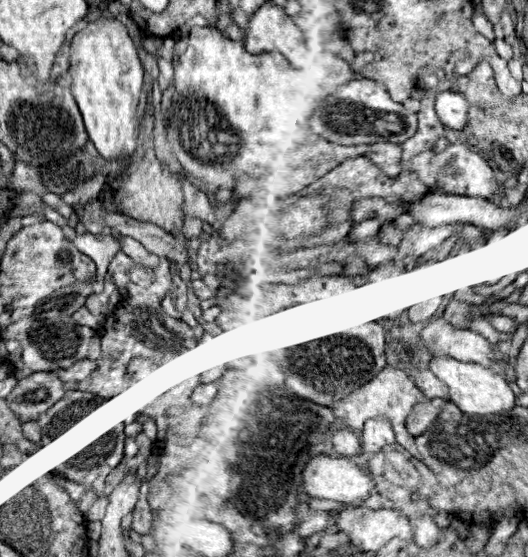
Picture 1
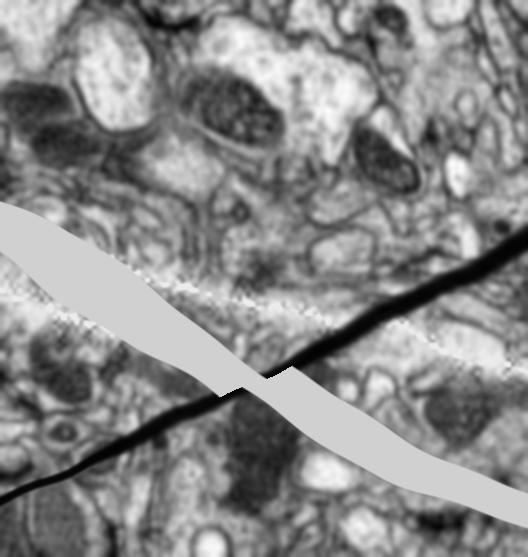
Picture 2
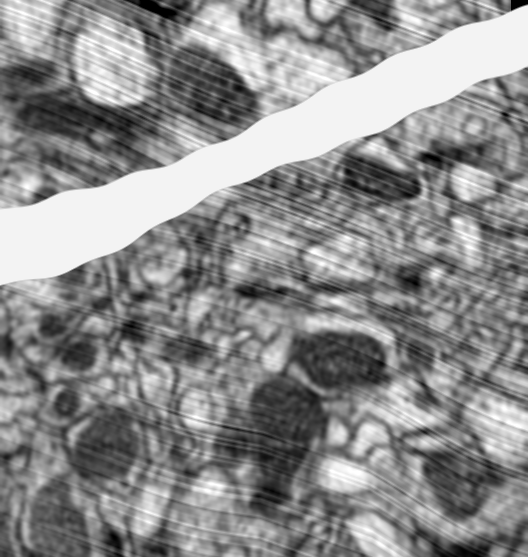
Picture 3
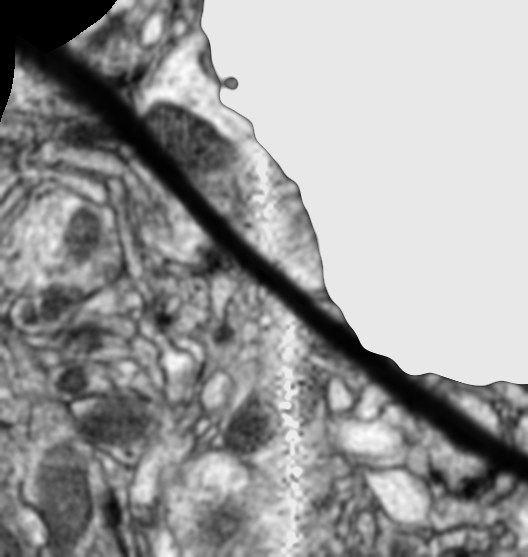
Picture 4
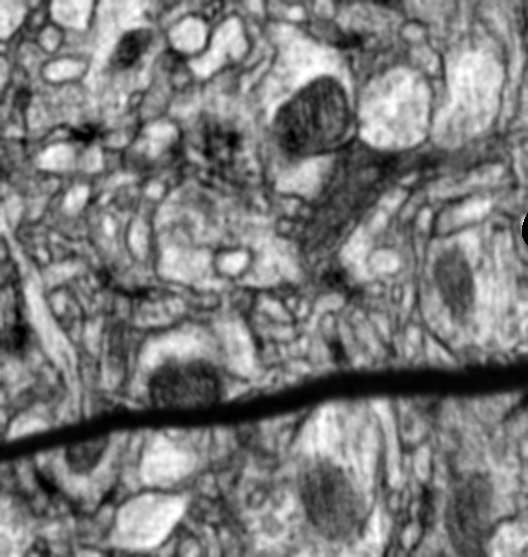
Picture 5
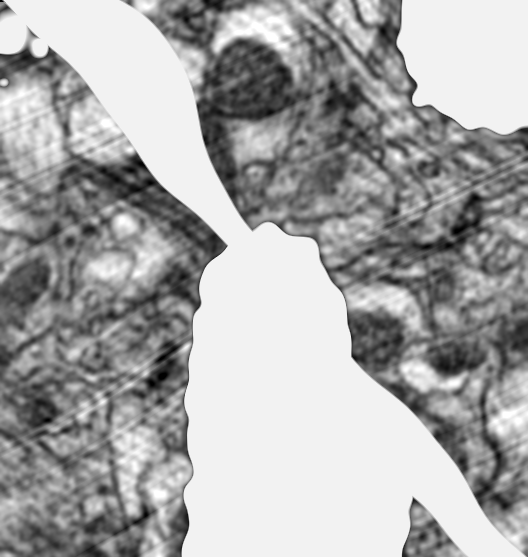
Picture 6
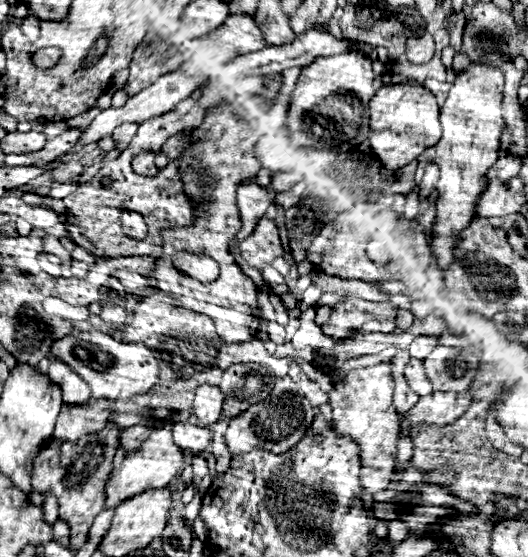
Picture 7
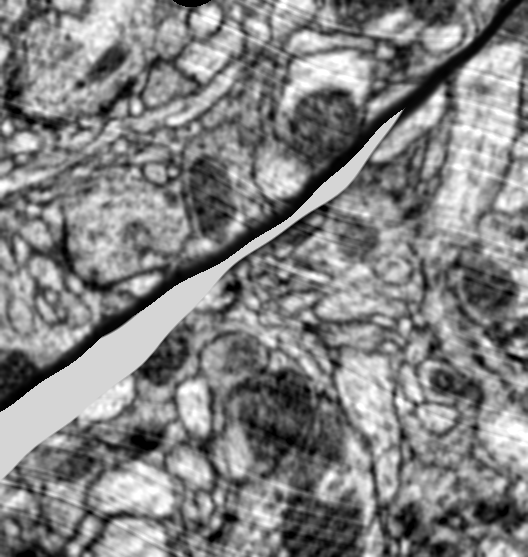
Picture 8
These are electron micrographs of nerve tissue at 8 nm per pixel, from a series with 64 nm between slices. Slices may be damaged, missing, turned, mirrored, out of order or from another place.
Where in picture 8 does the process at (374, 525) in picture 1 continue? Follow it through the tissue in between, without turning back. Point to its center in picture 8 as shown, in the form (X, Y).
(130, 544)

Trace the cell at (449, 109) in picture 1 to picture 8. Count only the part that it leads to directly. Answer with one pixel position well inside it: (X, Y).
(23, 141)

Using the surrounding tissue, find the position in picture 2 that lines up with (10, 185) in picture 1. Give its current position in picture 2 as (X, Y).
(6, 158)

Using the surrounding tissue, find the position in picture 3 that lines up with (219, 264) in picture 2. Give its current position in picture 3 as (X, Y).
(222, 275)

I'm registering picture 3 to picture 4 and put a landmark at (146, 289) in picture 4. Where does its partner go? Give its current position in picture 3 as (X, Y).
(127, 313)

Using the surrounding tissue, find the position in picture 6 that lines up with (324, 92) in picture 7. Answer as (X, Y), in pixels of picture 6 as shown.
(272, 47)

